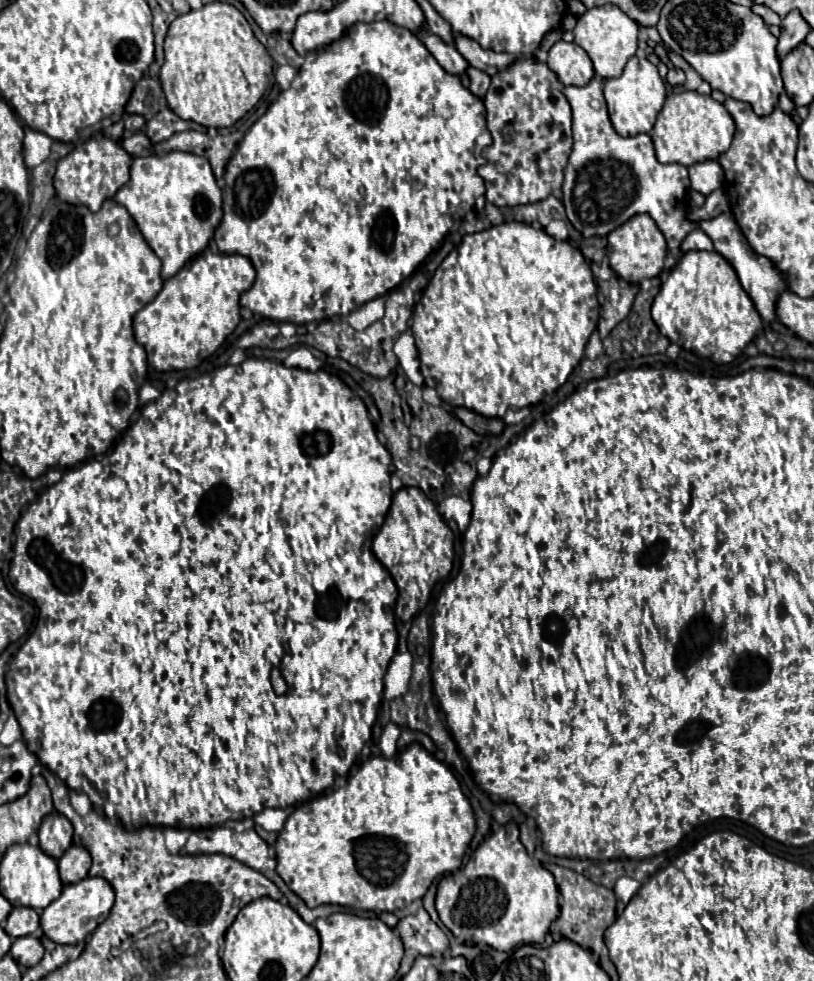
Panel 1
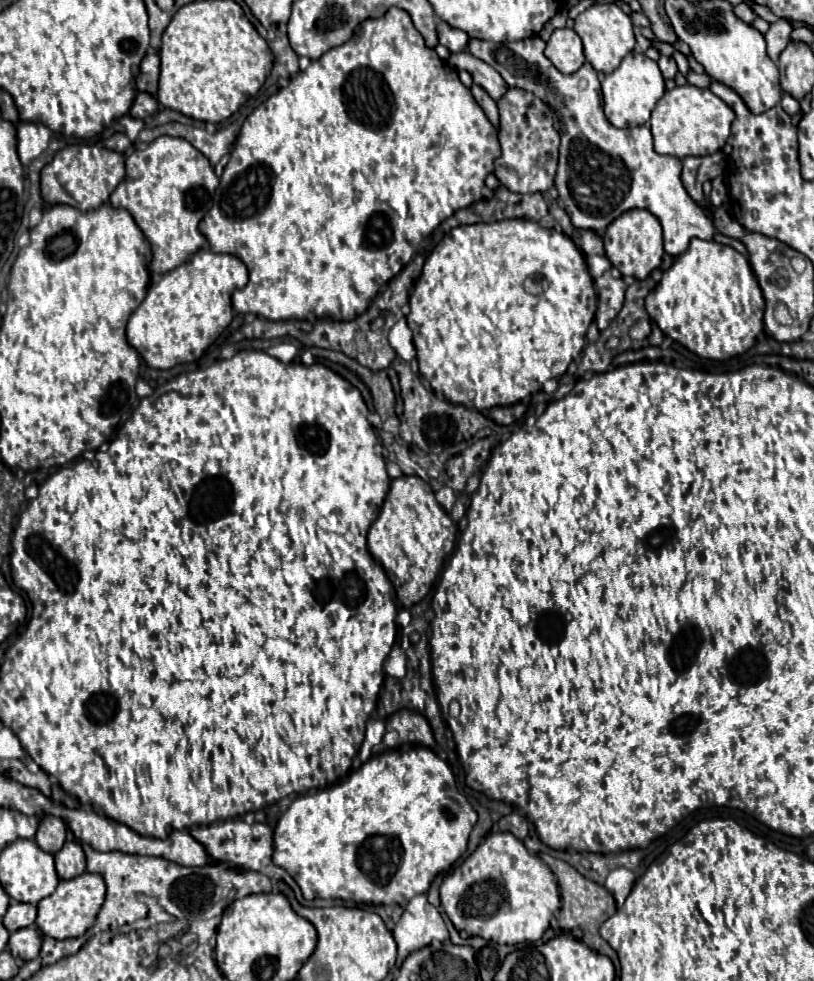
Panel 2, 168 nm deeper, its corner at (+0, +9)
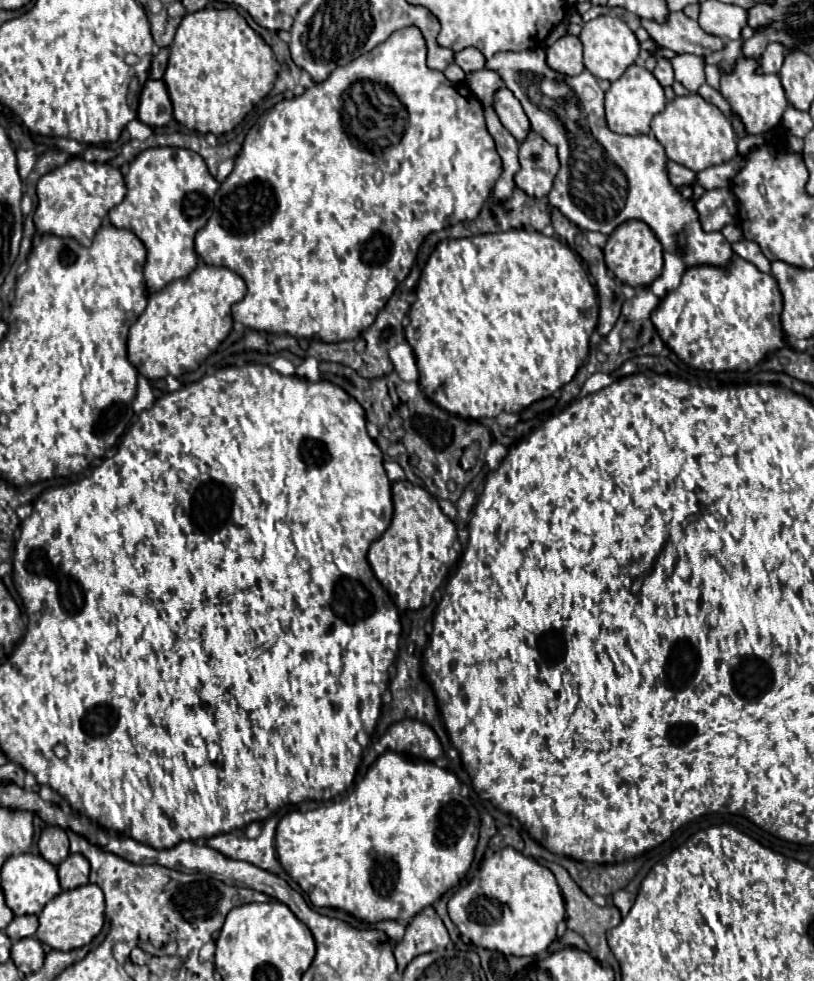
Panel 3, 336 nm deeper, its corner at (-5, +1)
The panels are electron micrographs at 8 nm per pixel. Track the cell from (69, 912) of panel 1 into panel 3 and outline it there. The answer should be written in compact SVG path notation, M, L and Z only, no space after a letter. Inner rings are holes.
M89 883L89 885L81 885L77 889L71 891L61 891L53 901L49 901L49 905L45 905L45 909L39 915L39 929L37 929L37 939L45 945L49 945L51 949L57 951L71 951L71 949L79 949L83 945L89 945L91 939L101 931L103 927L103 915L105 911L105 899L103 899L103 891Z

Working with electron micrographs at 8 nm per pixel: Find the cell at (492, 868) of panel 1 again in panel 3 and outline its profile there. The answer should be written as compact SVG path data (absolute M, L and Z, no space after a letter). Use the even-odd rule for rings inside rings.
M505 847L493 855L489 855L479 871L479 875L463 889L459 889L449 899L449 917L461 931L461 935L467 937L473 945L499 951L503 955L517 955L517 957L529 957L545 951L555 935L557 925L565 919L565 901L561 897L561 889L553 877L553 873L539 865L535 859L525 857L523 853L515 851L513 847Z

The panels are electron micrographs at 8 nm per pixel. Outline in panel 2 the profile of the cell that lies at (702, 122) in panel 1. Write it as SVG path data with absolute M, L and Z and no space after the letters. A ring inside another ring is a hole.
M682 85L666 91L656 103L650 119L650 131L654 135L654 149L662 155L674 155L684 159L688 155L708 155L716 153L726 145L730 137L730 125L734 121L732 109L720 101L710 89L700 89L696 85Z

